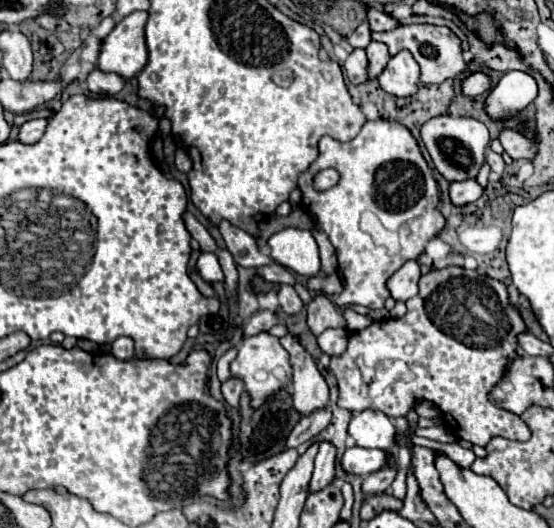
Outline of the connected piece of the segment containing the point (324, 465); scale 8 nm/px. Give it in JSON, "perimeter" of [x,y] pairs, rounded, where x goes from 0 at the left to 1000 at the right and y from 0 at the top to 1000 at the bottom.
{"perimeter":[[[581,833],[567,879],[567,898],[560,909],[560,932],[581,928],[585,920],[592,920],[592,913],[603,909],[603,883],[606,883],[606,845],[592,833]]]}

